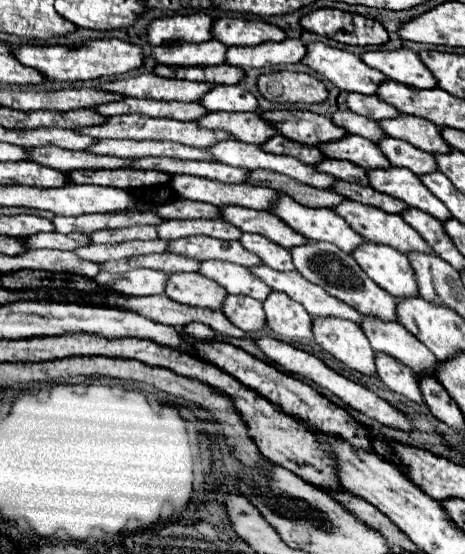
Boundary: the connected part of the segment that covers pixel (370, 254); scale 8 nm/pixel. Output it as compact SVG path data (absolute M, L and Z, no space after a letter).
M366 242L356 252L352 252L352 256L358 262L358 266L394 298L420 296L406 254L390 246Z

